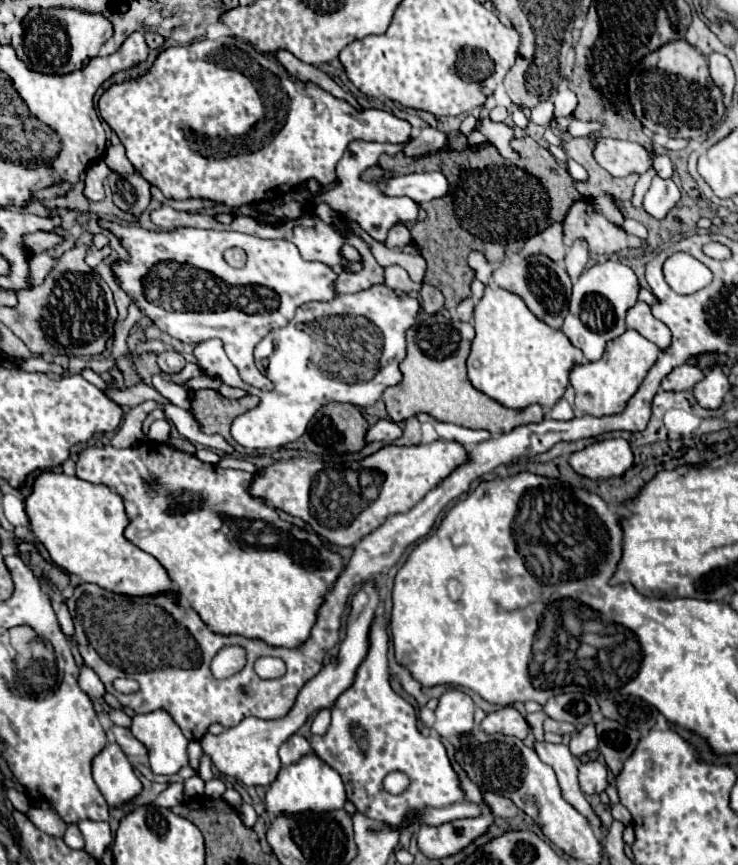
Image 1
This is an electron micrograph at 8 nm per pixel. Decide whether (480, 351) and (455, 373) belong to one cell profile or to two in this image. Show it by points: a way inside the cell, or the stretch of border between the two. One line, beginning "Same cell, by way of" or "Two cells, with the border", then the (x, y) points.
Two cells, with the border (472, 323), (476, 335), (471, 343), (471, 353), (466, 360), (469, 379), (477, 391), (484, 393), (487, 397), (497, 401), (499, 405), (502, 405)

